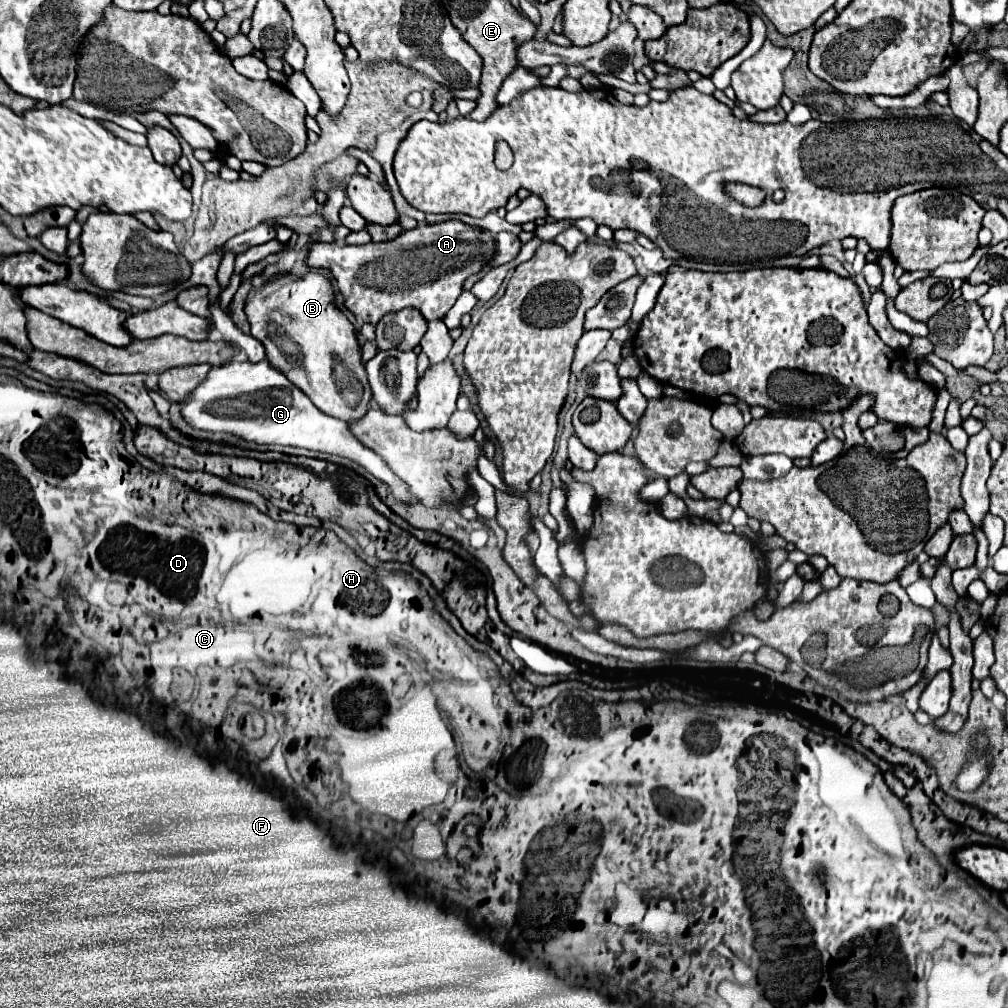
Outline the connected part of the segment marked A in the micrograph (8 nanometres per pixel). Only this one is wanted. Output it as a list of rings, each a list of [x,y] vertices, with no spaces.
[[[446,220],[440,224],[418,224],[394,240],[378,244],[348,246],[320,242],[312,246],[306,262],[332,270],[346,308],[364,322],[376,324],[384,314],[402,308],[418,308],[422,316],[432,322],[446,316],[464,292],[464,282],[480,274],[494,254],[496,240],[490,232],[464,224],[462,220]]]

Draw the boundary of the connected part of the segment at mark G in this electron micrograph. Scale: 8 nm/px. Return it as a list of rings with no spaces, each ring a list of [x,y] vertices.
[[[266,358],[260,362],[248,362],[248,360],[232,360],[224,366],[214,366],[208,374],[208,378],[190,394],[188,400],[184,400],[182,406],[182,414],[184,418],[200,430],[212,430],[212,432],[232,432],[244,440],[256,442],[256,444],[282,444],[282,446],[298,446],[298,448],[308,448],[308,450],[318,450],[318,452],[328,452],[328,454],[336,454],[336,456],[344,456],[348,460],[358,462],[360,466],[364,466],[366,470],[370,470],[378,480],[386,482],[392,492],[398,496],[398,500],[402,502],[412,502],[414,496],[410,494],[410,490],[406,488],[406,484],[402,480],[398,480],[398,476],[394,476],[394,472],[390,472],[390,468],[386,468],[386,462],[382,462],[382,458],[378,454],[374,454],[370,448],[364,448],[348,430],[348,424],[328,416],[324,412],[320,412],[310,398],[306,398],[306,394],[294,386],[278,368],[274,368]]]

